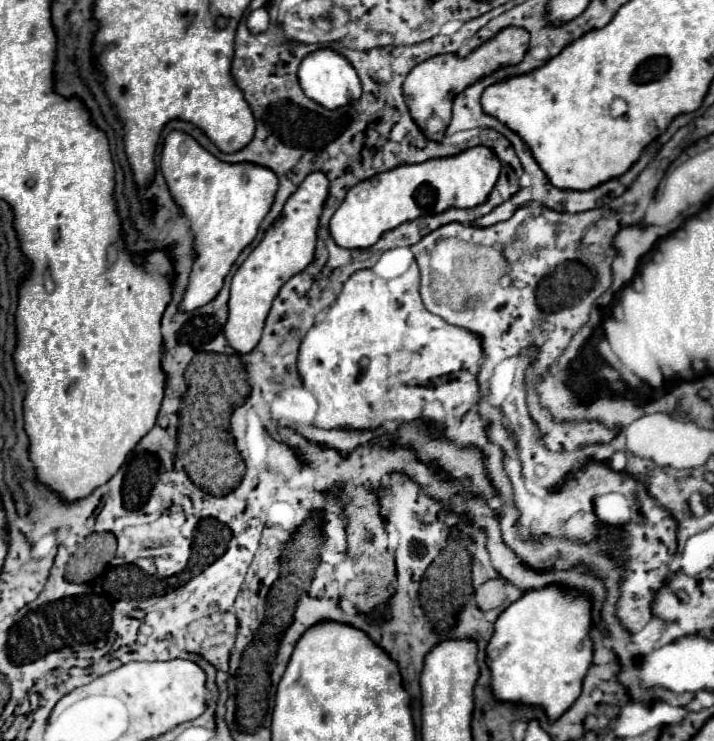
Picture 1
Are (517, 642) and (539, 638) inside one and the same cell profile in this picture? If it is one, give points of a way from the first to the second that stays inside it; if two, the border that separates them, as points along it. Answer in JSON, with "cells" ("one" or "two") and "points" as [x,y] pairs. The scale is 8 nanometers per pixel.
{"cells":"one","points":[[529,640]]}

